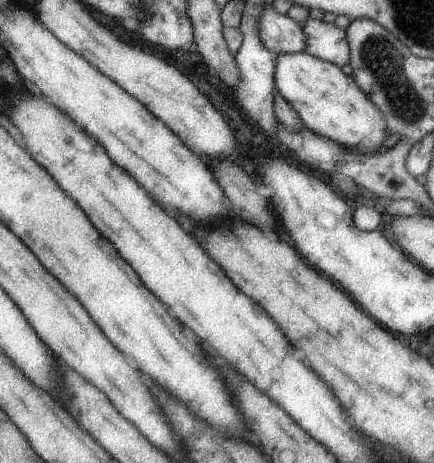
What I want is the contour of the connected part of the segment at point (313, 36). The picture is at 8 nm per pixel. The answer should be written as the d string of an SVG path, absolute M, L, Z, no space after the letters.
M309 16L302 24L305 32L305 52L343 67L350 62L350 48L346 30L341 30L335 23L317 20Z

